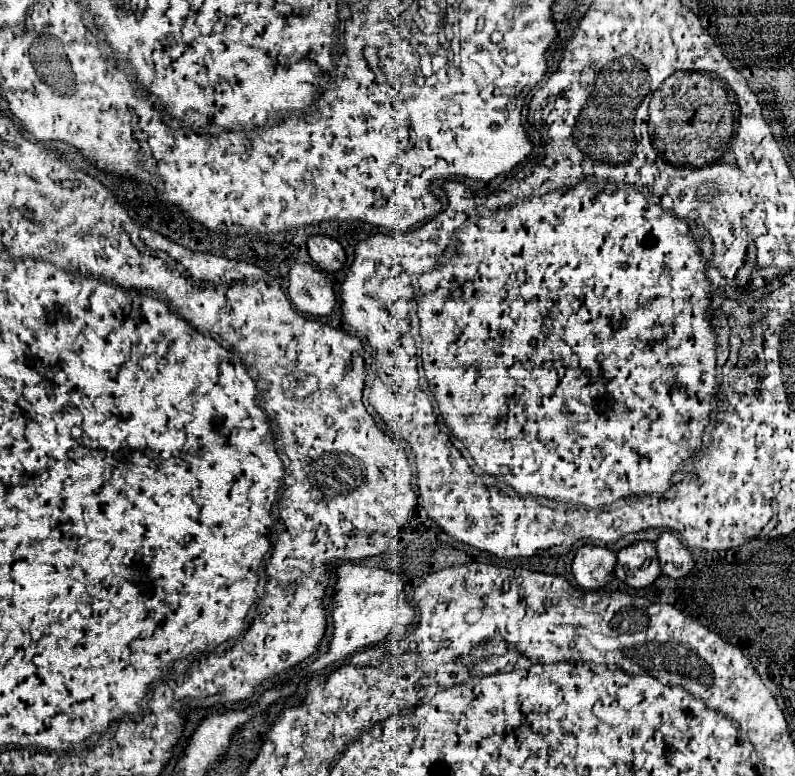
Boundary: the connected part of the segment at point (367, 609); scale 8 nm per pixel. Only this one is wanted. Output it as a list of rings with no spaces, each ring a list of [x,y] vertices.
[[[346,562],[336,566],[336,584],[332,602],[334,602],[332,606],[334,632],[328,652],[302,669],[299,674],[313,674],[330,666],[338,658],[358,652],[360,648],[374,646],[376,642],[382,642],[392,630],[396,632],[400,630],[400,634],[404,634],[414,618],[414,610],[410,608],[410,604],[406,604],[404,582],[388,570],[370,568],[364,564]]]

